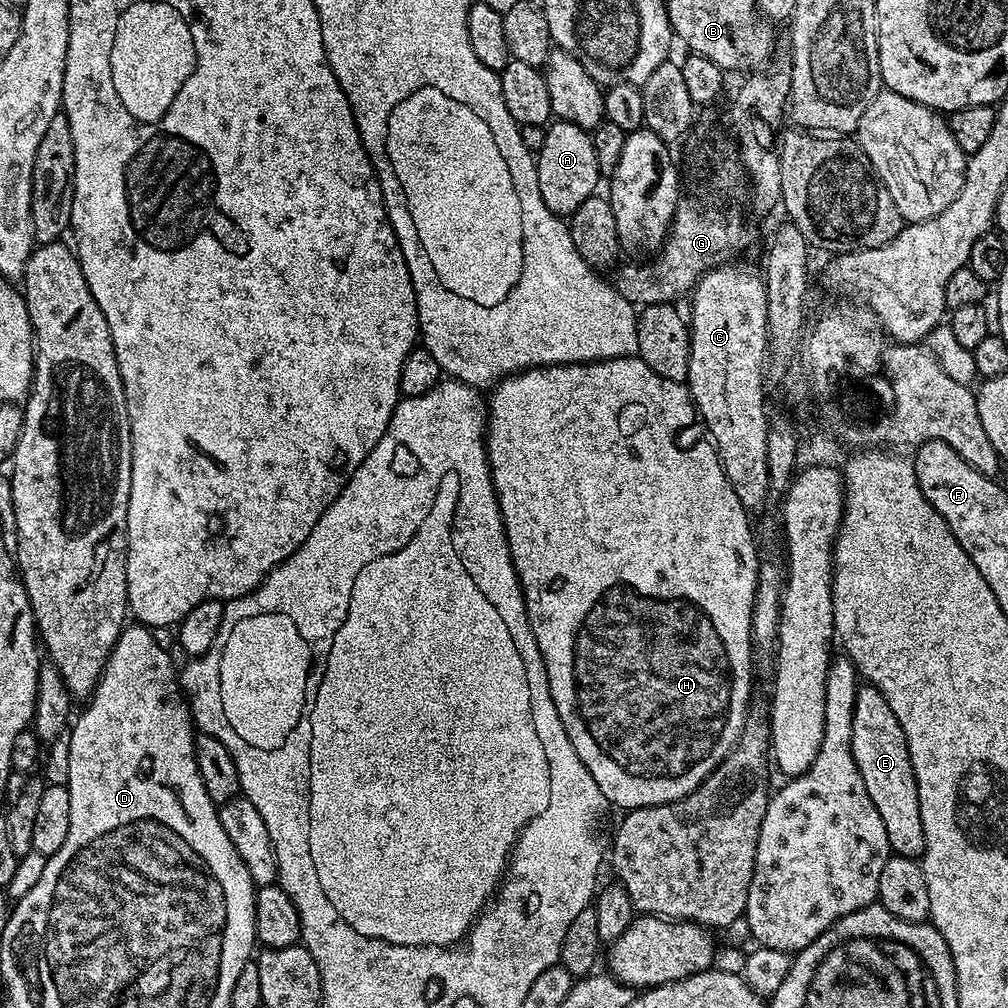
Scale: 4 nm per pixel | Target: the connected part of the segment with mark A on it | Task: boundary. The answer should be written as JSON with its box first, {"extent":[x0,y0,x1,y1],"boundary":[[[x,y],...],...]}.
{"extent":[535,120,602,218],"boundary":[[[565,120],[549,123],[546,129],[542,148],[535,153],[538,190],[542,194],[542,202],[546,202],[552,213],[567,218],[597,191],[596,183],[602,180],[598,158],[594,154],[594,142],[589,129],[579,128]]]}

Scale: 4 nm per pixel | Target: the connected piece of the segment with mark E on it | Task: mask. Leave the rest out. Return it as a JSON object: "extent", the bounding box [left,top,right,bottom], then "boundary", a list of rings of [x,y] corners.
{"extent":[850,682,924,857],"boundary":[[[871,682],[861,683],[856,689],[850,750],[854,754],[858,774],[862,774],[862,782],[866,782],[866,794],[870,794],[870,802],[874,802],[874,807],[882,818],[882,826],[886,826],[889,849],[898,856],[919,857],[924,851],[922,810],[918,810],[918,788],[914,778],[914,766],[910,766],[910,750],[906,746],[906,734],[902,734],[902,722],[898,722],[894,710],[890,710],[890,702],[882,698],[880,691]]]}

